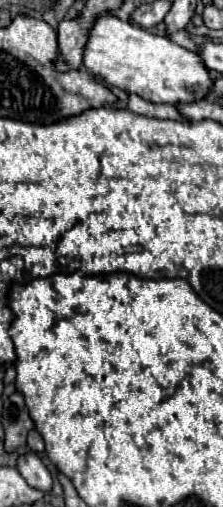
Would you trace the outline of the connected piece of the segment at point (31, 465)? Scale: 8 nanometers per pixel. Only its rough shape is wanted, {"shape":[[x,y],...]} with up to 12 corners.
{"shape":[[36,453],[18,457],[18,471],[32,489],[52,491],[52,477]]}

